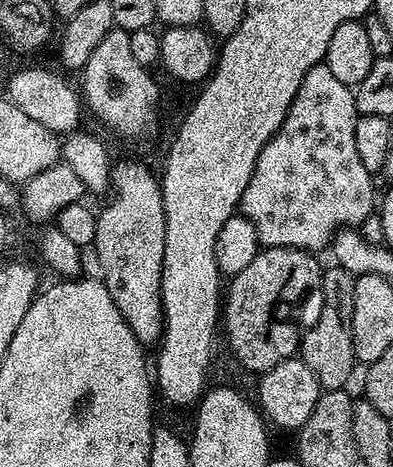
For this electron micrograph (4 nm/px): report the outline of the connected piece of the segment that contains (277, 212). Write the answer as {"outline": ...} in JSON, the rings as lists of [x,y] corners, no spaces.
{"outline":[[[322,63],[311,67],[311,71],[307,71],[307,75],[303,75],[303,83],[299,83],[299,91],[295,95],[295,99],[291,103],[291,107],[287,111],[287,115],[283,119],[279,131],[275,131],[275,135],[266,143],[263,151],[259,151],[259,159],[255,163],[255,171],[251,175],[251,179],[241,196],[239,213],[254,225],[257,237],[262,246],[306,249],[308,253],[317,255],[320,254],[320,249],[328,250],[330,248],[333,238],[341,230],[360,226],[361,221],[367,219],[374,212],[375,197],[373,201],[373,181],[375,181],[375,177],[374,174],[367,171],[367,167],[363,167],[363,163],[359,159],[359,151],[355,147],[355,123],[358,116],[354,90],[348,85],[339,83],[339,79],[335,79],[335,75],[331,75],[331,71],[325,64]]]}

